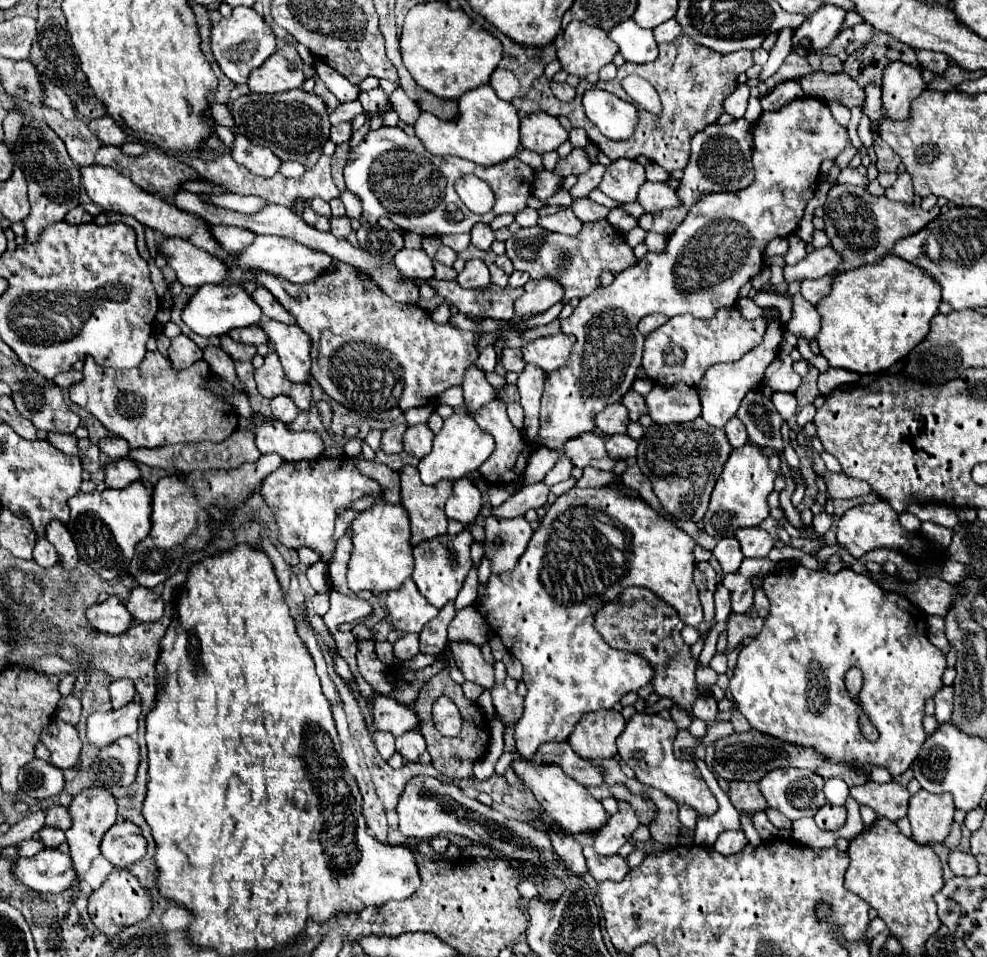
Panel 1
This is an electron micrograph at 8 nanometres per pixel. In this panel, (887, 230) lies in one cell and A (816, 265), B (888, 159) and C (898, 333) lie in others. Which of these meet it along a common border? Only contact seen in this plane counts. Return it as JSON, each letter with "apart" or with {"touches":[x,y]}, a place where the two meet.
{"A":{"touches":[841,254]},"B":"apart","C":{"touches":[863,264]}}

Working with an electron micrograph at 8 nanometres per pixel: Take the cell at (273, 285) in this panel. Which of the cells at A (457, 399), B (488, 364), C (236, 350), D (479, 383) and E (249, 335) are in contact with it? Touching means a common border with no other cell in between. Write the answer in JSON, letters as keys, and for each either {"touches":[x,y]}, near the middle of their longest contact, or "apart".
{"A":{"touches":[446,389]},"B":{"touches":[477,357]},"C":"apart","D":{"touches":[465,373]},"E":"apart"}

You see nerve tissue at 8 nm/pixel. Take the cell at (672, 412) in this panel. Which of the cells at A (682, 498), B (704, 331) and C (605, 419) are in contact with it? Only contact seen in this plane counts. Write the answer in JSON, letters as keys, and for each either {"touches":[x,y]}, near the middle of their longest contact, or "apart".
{"A":{"touches":[677,423]},"B":{"touches":[676,382]},"C":"apart"}

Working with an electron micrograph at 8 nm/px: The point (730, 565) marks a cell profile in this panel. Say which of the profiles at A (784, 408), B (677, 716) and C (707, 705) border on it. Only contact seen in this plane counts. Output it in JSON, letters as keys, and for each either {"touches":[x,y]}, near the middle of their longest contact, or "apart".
{"A":"apart","B":"apart","C":"apart"}

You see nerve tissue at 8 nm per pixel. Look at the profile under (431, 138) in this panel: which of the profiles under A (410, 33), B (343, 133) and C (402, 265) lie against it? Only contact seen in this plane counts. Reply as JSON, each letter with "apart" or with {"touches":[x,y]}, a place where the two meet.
{"A":{"touches":[472,88]},"B":"apart","C":"apart"}

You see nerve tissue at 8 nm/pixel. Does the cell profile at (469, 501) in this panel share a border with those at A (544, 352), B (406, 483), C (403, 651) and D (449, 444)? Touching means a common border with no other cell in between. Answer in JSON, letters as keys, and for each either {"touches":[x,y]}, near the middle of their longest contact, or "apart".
{"A":"apart","B":{"touches":[447,499]},"C":"apart","D":{"touches":[461,477]}}

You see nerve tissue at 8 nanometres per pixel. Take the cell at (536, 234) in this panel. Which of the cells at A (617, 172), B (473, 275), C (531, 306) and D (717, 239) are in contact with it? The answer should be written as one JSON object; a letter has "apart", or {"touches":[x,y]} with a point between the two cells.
{"A":"apart","B":"apart","C":{"touches":[556,279]},"D":{"touches":[627,267]}}

